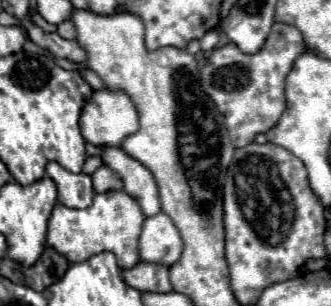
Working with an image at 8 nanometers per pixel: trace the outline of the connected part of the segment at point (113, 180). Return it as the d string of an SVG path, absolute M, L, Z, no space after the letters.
M99 166L95 172L93 172L93 188L95 192L109 192L109 190L121 190L123 184L121 184L121 178L109 168L109 166Z

